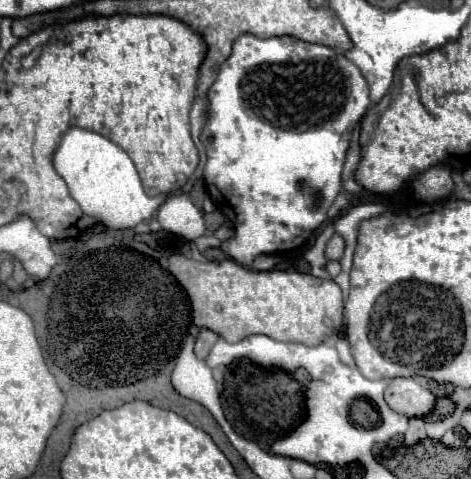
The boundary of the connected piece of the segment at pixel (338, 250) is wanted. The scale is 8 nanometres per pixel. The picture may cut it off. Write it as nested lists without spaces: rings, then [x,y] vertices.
[[[333,234],[331,240],[329,240],[329,244],[327,244],[327,250],[325,250],[327,258],[329,260],[341,260],[343,252],[345,252],[345,240],[339,234]]]

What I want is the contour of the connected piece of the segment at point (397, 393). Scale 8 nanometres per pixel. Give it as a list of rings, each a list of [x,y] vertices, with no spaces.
[[[393,378],[385,388],[385,400],[391,410],[403,416],[425,416],[435,406],[435,396],[421,388],[413,378]]]

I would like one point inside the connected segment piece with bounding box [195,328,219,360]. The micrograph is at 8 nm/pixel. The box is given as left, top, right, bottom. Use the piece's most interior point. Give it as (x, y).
(206, 339)

